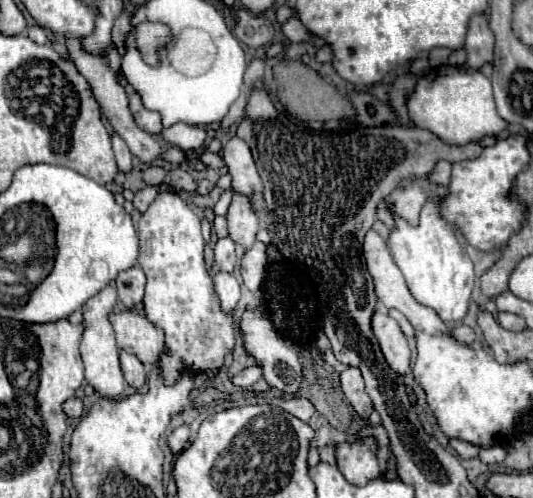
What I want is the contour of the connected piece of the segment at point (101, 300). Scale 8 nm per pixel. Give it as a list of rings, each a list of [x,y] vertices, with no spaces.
[[[107,286],[103,288],[99,294],[95,294],[93,298],[89,298],[83,304],[83,336],[81,336],[81,358],[85,364],[85,380],[103,396],[107,398],[117,398],[123,396],[125,392],[125,378],[123,378],[123,370],[119,364],[119,348],[115,344],[115,332],[113,326],[109,322],[109,314],[115,310],[117,304],[117,290],[115,286]]]

